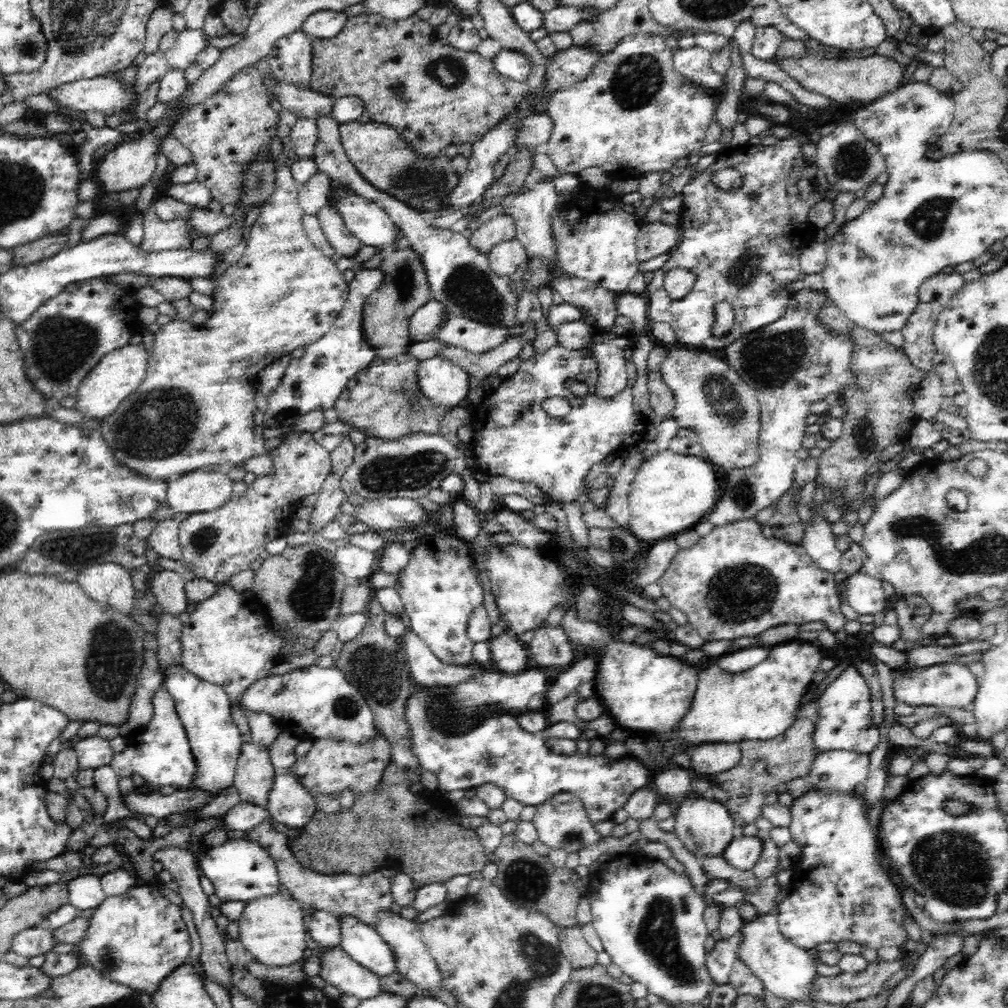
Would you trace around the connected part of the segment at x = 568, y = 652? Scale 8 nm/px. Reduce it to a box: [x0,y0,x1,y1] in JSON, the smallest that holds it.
[527,625,574,670]

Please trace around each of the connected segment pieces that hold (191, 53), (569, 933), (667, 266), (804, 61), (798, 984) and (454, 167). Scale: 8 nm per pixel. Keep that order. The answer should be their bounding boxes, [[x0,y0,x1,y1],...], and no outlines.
[[165,28,208,69],[559,926,598,969],[647,137,833,350],[778,52,906,106],[736,912,818,1001],[339,120,469,219]]

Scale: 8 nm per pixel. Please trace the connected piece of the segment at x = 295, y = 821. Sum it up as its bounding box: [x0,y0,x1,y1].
[268,771,316,829]

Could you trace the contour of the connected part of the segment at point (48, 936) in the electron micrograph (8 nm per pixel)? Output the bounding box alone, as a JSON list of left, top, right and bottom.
[10,925,54,958]

